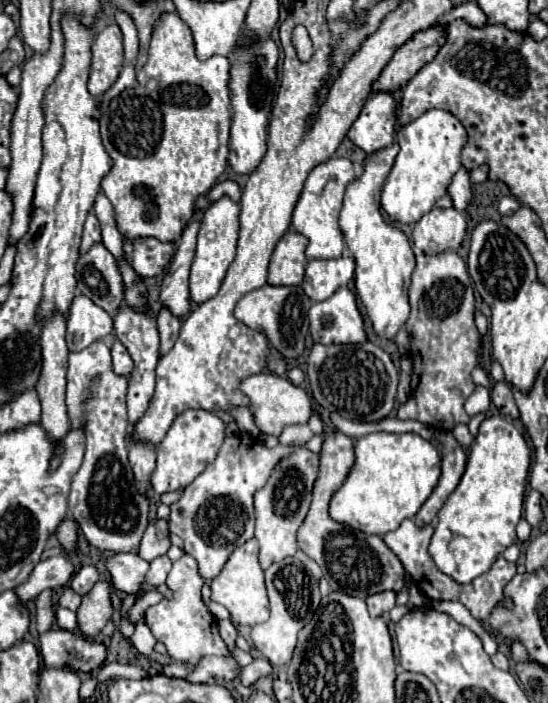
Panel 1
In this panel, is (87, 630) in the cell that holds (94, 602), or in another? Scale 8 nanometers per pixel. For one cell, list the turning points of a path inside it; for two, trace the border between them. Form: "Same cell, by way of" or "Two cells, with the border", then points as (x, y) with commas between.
Same cell, by way of (90, 616)

